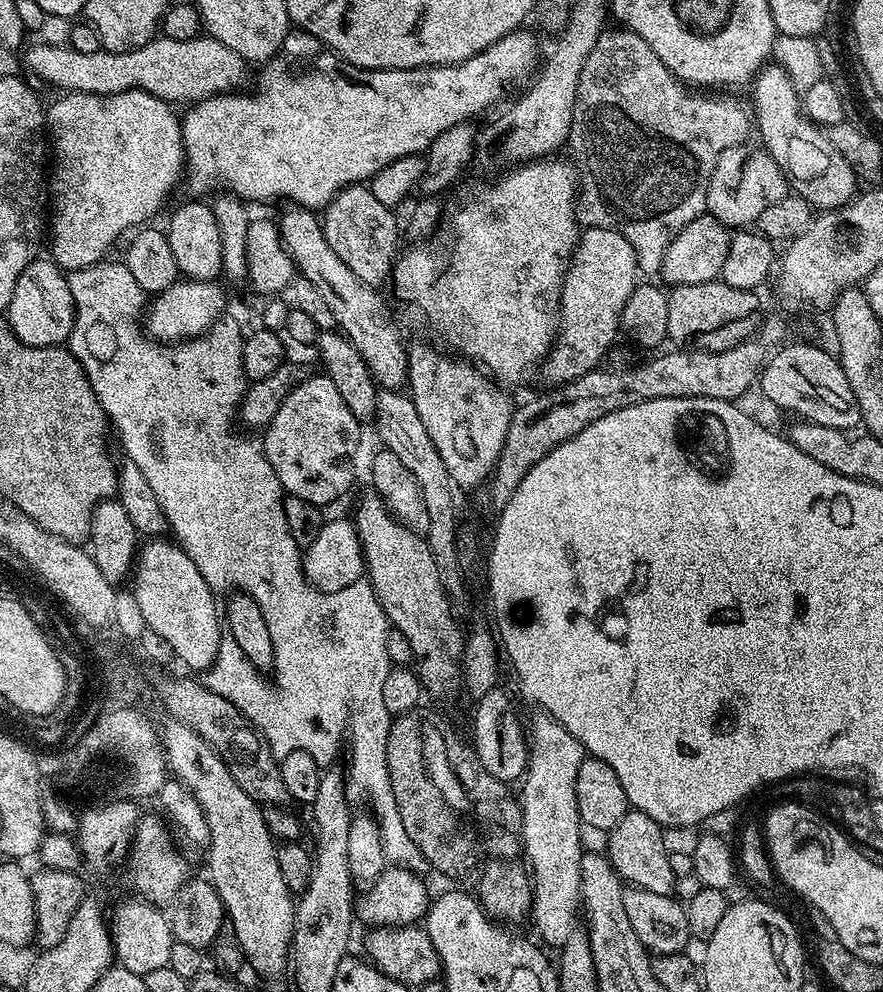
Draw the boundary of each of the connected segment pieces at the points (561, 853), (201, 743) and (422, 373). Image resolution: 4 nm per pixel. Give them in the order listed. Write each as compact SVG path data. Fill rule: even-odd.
M540 714L533 722L532 732L530 728L528 770L522 777L524 789L518 792L522 814L518 836L522 841L522 852L524 848L524 856L528 859L527 867L533 883L530 921L545 945L564 944L568 935L577 927L576 912L578 916L578 907L582 902L580 875L586 848L580 845L582 825L574 782L578 776L578 766L582 766L585 755L578 738L574 738L566 726L551 716Z
M166 719L167 771L179 780L197 800L207 824L208 873L207 879L215 886L224 903L227 919L234 926L234 934L244 951L244 959L256 972L276 976L290 964L292 923L294 922L293 893L282 882L278 870L277 841L273 840L264 821L264 810L238 782L226 762L190 726Z
M411 345L406 365L406 388L453 485L457 489L479 489L496 469L502 442L506 442L506 430L510 430L514 403L504 393L507 391L475 363L464 358L452 359L456 360L443 360L432 348Z

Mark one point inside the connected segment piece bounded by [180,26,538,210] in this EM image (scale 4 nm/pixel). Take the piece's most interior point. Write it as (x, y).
(314, 125)

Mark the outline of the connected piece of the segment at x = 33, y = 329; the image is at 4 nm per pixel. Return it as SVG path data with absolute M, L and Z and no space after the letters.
M37 258L22 274L14 285L14 294L6 309L8 325L16 337L31 348L55 348L67 341L74 326L76 303L70 294L67 275L51 259Z

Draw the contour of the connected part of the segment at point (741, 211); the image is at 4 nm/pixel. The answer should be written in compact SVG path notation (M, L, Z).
M747 143L722 150L714 162L714 170L708 179L706 212L729 230L740 230L755 223L766 210L784 196L789 195L790 185L784 171L770 158L763 147L748 148Z

